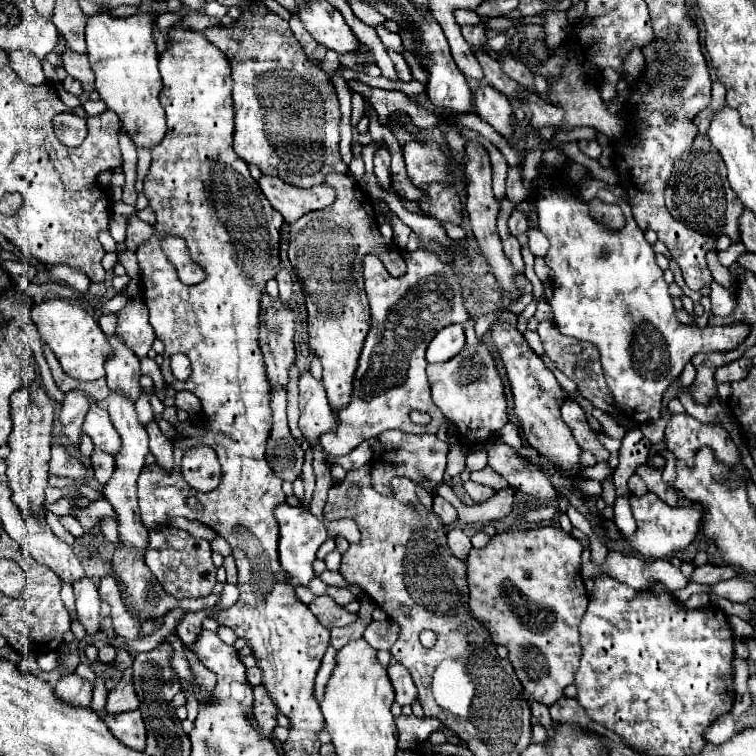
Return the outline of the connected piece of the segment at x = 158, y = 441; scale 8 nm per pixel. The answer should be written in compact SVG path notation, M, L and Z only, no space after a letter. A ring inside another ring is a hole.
M157 421L147 423L145 429L147 429L147 433L149 433L149 449L151 449L151 453L155 455L157 463L159 463L165 471L171 471L171 469L173 469L173 463L175 463L171 439L167 439L167 437L161 433Z

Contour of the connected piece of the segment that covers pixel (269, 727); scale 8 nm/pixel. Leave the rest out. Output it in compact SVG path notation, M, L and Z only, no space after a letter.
M263 685L253 687L255 693L255 703L253 703L253 713L257 717L257 723L261 725L261 731L265 733L265 737L271 735L271 731L277 727L277 715L279 709L273 703L273 699L269 697L267 689L263 689Z

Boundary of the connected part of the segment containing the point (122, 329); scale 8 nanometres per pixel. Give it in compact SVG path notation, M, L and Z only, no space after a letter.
M141 299L129 301L119 311L117 335L133 349L133 353L143 359L153 345L153 327L147 319L147 309Z

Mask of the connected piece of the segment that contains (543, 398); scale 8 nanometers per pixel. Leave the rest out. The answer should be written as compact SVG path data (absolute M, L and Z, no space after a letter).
M493 321L489 329L489 339L497 347L499 357L503 361L503 367L509 377L513 401L515 401L515 415L519 419L519 427L529 441L531 447L535 447L541 455L553 459L563 475L579 475L579 445L573 441L573 435L569 433L569 427L561 421L559 415L559 403L557 399L567 397L567 393L557 383L555 375L545 367L541 357L527 345L525 337L517 331L515 325L505 321Z

